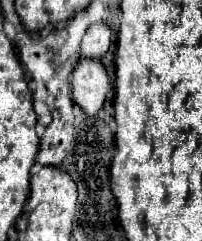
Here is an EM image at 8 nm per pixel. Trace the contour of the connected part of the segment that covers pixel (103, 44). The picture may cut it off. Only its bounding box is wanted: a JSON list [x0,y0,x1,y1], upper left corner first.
[81,22,111,60]

